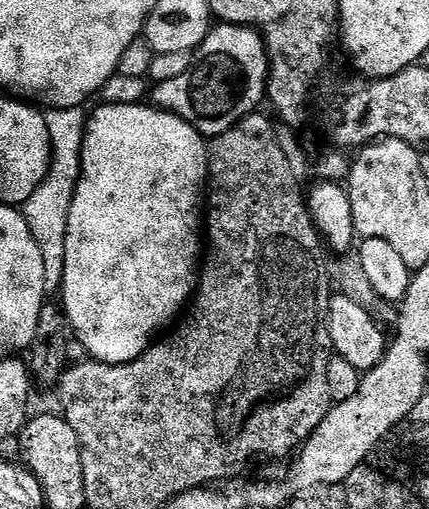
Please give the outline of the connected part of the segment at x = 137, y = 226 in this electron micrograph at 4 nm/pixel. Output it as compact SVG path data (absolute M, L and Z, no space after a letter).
M147 102L117 106L100 103L99 109L87 118L85 142L81 154L81 170L77 190L73 194L73 206L69 210L69 230L65 238L65 274L61 289L61 307L67 313L70 331L83 343L88 357L101 364L128 364L138 358L142 352L151 347L163 328L179 311L188 307L197 288L197 269L201 264L201 221L205 212L205 189L207 188L207 150L208 141L189 122L177 118L172 112L164 112L162 108Z

